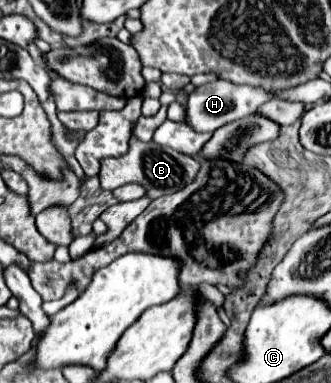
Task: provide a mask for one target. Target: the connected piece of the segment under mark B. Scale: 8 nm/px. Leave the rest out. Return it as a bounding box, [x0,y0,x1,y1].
[99,138,199,200]

